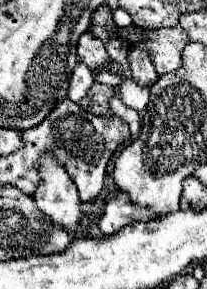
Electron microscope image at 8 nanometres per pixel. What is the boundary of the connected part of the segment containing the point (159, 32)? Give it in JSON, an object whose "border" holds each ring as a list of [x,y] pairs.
{"border":[[[182,27],[140,29],[140,33],[144,35],[144,39],[140,39],[134,45],[140,45],[150,53],[150,59],[152,59],[158,75],[176,71],[180,67],[180,63],[182,63],[180,55],[188,43],[188,37],[182,31]]]}

